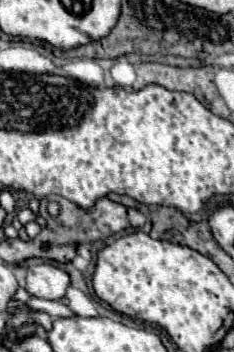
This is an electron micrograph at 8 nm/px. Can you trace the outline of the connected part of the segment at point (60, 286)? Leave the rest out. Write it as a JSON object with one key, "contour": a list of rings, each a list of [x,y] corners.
{"contour":[[[34,263],[26,269],[26,291],[32,297],[60,301],[68,285],[70,277],[50,263]]]}

